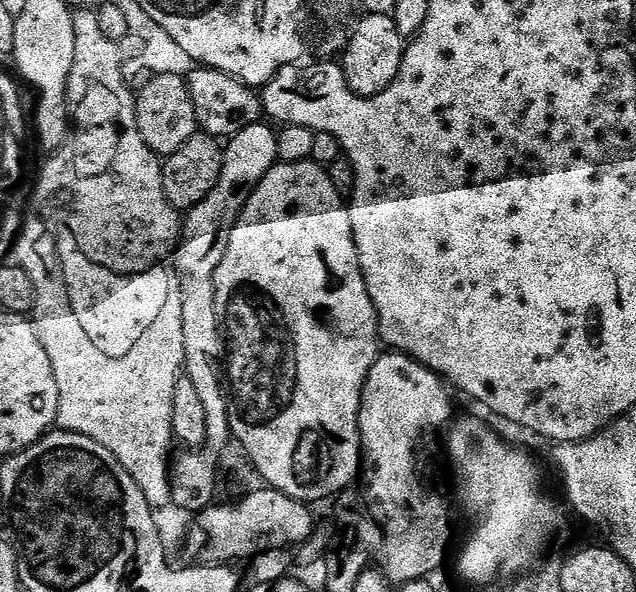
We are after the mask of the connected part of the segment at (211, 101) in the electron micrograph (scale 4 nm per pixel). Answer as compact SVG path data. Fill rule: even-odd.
M206 67L192 69L185 80L193 103L196 126L210 137L230 139L245 131L245 127L253 127L264 120L265 110L260 94L243 81Z

